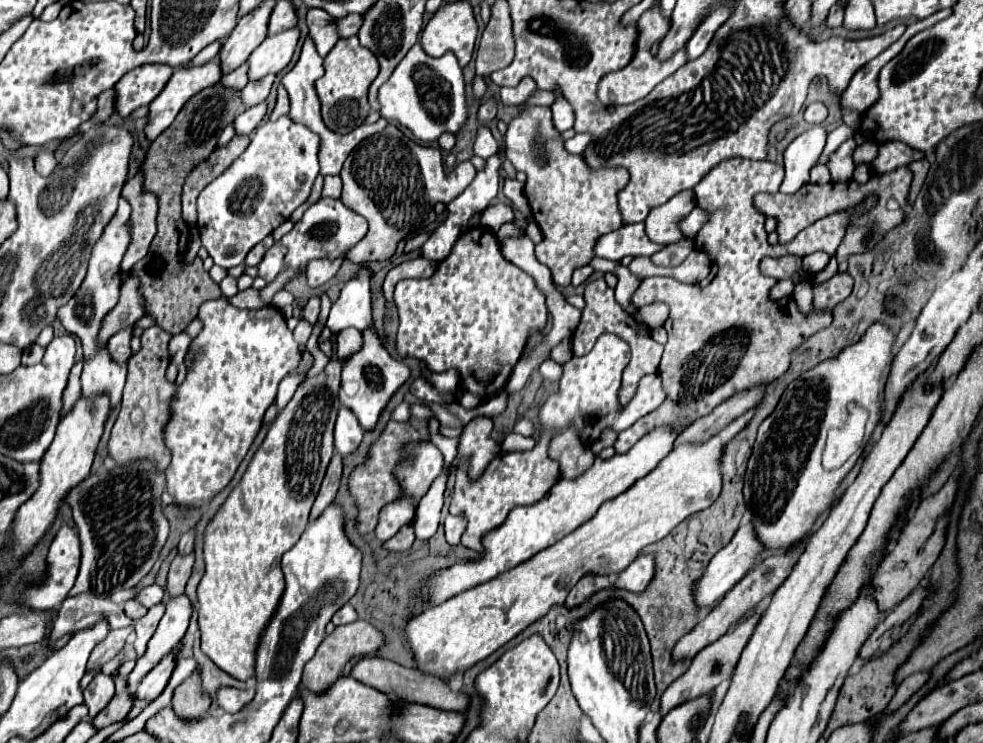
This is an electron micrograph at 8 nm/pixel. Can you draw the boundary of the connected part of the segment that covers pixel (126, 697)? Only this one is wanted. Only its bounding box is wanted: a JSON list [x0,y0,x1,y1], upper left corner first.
[93,679,133,727]

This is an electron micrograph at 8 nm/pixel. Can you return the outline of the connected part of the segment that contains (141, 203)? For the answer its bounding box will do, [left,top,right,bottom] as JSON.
[121,173,157,273]

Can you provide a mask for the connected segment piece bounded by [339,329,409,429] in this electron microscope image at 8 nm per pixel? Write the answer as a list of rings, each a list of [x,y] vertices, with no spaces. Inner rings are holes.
[[[363,331],[363,345],[357,353],[353,353],[349,359],[343,361],[343,375],[341,375],[341,389],[339,389],[339,399],[345,407],[349,407],[359,423],[365,429],[371,429],[377,423],[377,417],[381,409],[387,405],[391,395],[409,379],[409,367],[403,365],[401,361],[393,359],[389,351],[383,347],[381,339],[371,331]]]

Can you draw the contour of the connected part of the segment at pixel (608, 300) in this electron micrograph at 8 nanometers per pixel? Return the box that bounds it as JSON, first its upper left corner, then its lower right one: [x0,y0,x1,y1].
[573,279,663,405]

